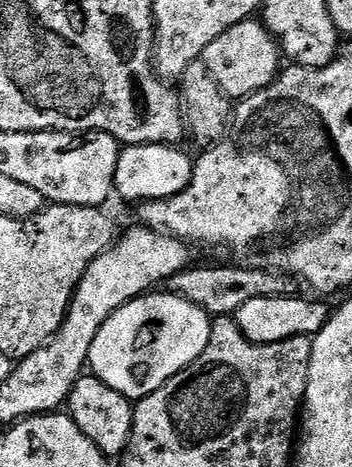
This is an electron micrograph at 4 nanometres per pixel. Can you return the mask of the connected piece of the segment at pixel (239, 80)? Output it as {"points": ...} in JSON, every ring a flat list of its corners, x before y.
{"points":[[252,17,233,25,233,29,225,29,217,41,207,46,201,62,207,66,223,94,232,101,238,101,257,93,275,80,281,70,279,59,281,52,275,38,262,21]]}

